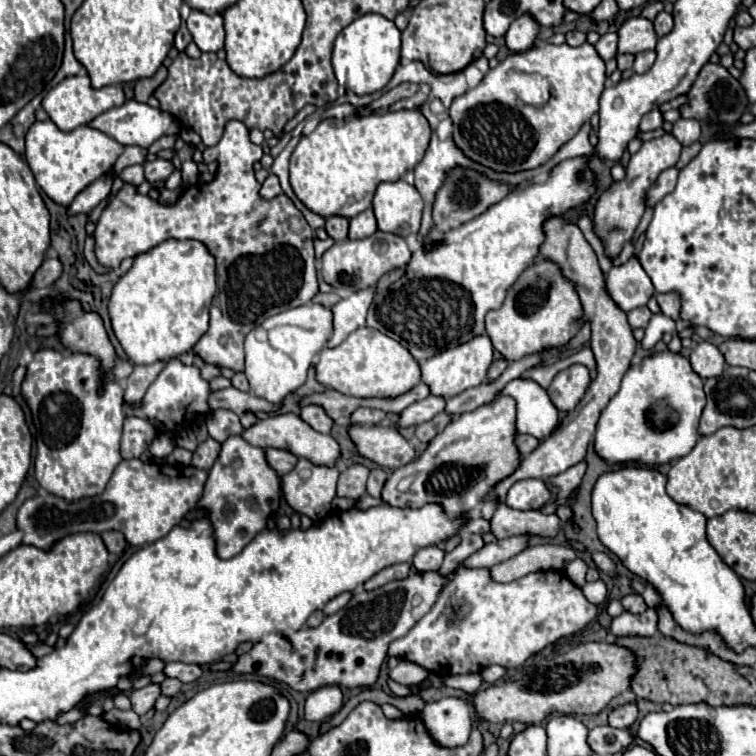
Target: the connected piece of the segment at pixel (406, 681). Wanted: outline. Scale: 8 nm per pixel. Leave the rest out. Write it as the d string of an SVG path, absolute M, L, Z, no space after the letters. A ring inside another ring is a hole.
M400 660L398 666L394 670L390 670L392 674L392 680L404 684L404 686L420 686L426 678L428 678L428 672L414 664L414 662L408 662L408 660Z

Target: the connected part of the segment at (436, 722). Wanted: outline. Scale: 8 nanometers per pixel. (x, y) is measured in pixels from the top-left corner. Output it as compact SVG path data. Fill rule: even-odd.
M442 698L434 704L426 704L418 716L438 746L458 748L468 742L472 730L468 702L460 698Z

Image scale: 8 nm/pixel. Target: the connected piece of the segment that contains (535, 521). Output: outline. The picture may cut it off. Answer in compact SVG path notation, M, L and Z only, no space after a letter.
M500 504L490 520L490 532L496 538L510 538L516 534L534 534L534 536L556 536L560 530L560 518L556 514L544 516L538 510L514 510L506 504Z

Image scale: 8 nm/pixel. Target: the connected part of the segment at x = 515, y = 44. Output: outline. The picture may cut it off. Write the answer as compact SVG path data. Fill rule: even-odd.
M522 14L520 18L516 18L506 34L506 46L512 52L522 52L532 48L536 34L540 30L540 24L530 16L530 14Z

